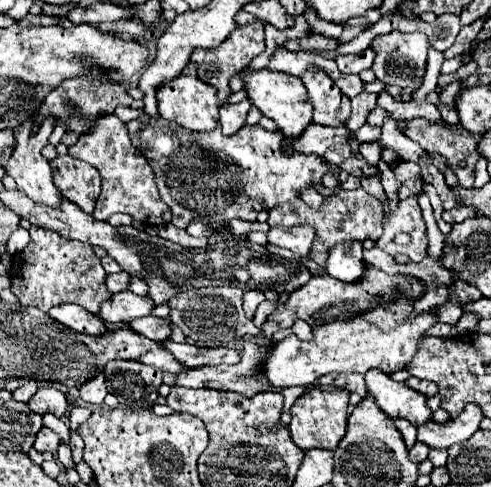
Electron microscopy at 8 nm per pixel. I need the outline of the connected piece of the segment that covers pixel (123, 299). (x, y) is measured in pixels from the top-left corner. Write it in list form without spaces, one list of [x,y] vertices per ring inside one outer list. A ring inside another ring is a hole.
[[[121,291],[103,303],[99,313],[107,323],[121,323],[121,321],[131,321],[151,315],[153,309],[155,303],[151,303],[149,297],[139,297],[131,291]]]

